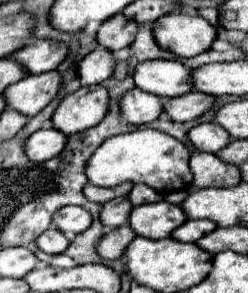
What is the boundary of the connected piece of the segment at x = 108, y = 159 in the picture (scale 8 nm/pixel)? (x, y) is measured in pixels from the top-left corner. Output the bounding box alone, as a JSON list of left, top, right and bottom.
[85,129,193,193]

